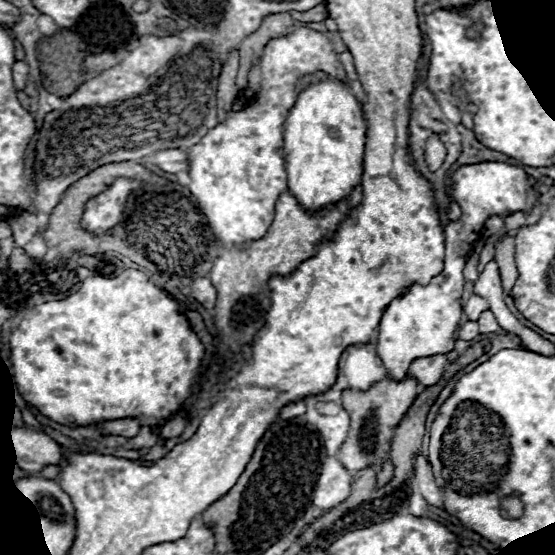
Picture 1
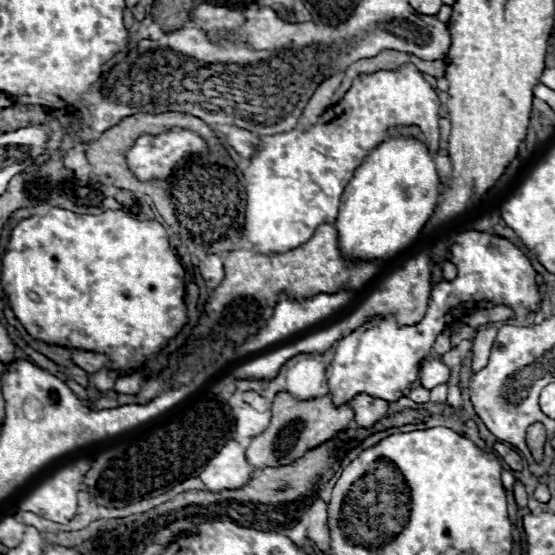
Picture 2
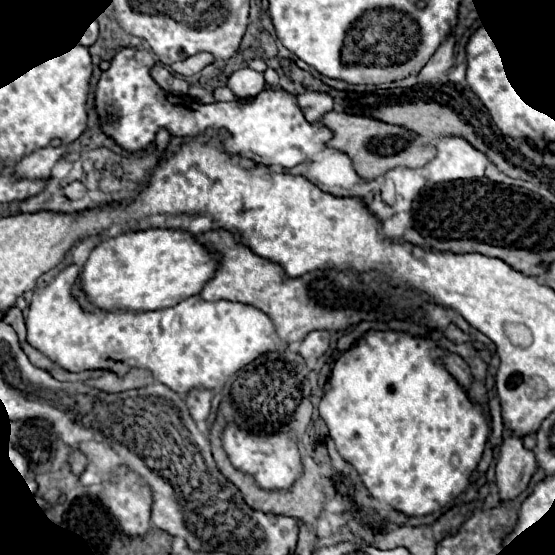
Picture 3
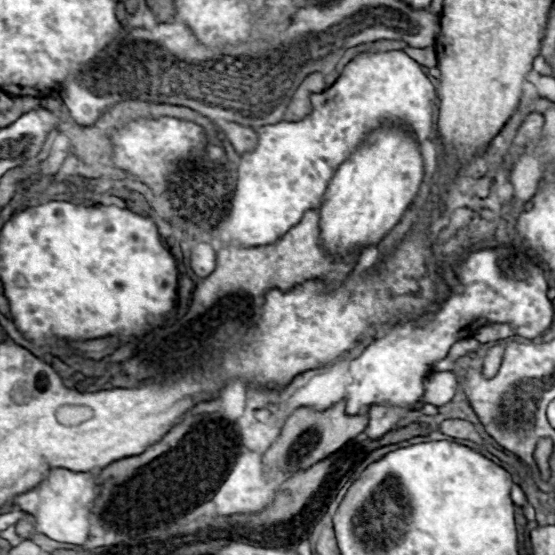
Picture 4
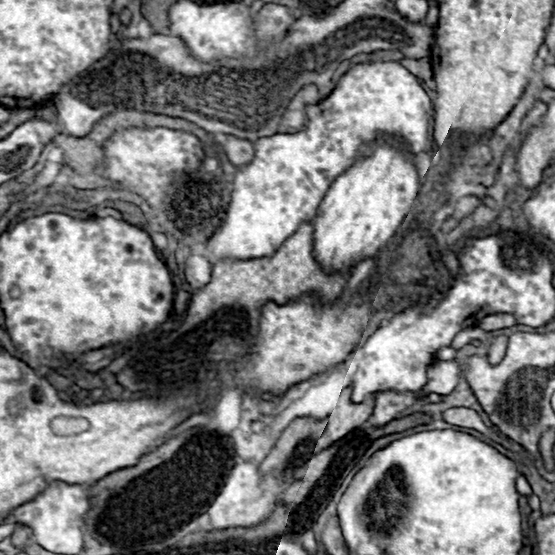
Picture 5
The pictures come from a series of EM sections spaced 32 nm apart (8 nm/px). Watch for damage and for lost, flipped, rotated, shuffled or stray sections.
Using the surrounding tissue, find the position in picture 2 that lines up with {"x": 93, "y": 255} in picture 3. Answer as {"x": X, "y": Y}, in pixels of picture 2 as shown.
{"x": 433, "y": 177}

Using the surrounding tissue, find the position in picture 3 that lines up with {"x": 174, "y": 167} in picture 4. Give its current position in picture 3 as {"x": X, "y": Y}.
{"x": 267, "y": 429}

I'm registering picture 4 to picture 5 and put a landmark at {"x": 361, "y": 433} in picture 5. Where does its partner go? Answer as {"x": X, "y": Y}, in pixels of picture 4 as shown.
{"x": 356, "y": 445}

